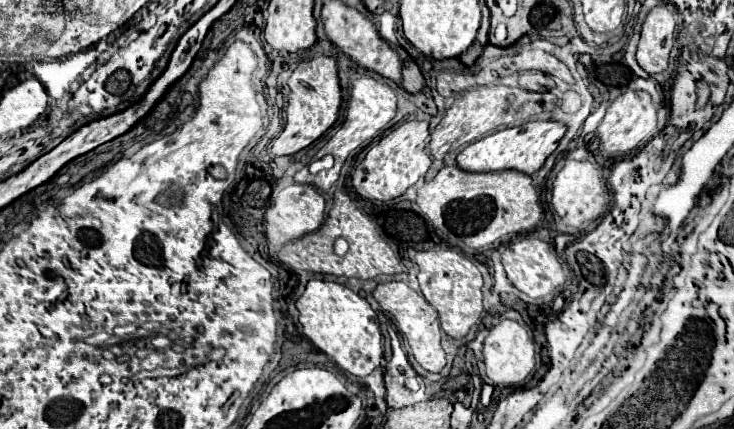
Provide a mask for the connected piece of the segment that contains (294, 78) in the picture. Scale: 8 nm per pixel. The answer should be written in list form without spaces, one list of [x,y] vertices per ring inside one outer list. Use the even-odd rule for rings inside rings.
[[[313,57],[309,61],[301,61],[293,75],[287,81],[289,95],[287,95],[287,109],[285,109],[285,127],[275,137],[271,151],[273,155],[293,155],[315,139],[319,139],[337,119],[339,105],[341,105],[341,87],[337,79],[337,65],[333,57]]]

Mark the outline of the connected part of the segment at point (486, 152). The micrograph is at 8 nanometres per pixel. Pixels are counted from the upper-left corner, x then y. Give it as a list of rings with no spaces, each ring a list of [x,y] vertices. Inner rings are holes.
[[[529,121],[529,123],[523,123],[521,127],[503,129],[467,145],[457,155],[457,165],[465,171],[477,171],[477,173],[515,169],[525,175],[533,175],[535,171],[541,169],[545,159],[557,149],[565,131],[567,131],[565,123],[557,123],[557,121]]]

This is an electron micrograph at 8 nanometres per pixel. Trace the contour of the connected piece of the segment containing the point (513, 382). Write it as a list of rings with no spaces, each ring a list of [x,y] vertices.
[[[501,321],[495,327],[491,327],[489,335],[483,343],[483,363],[487,377],[493,381],[493,385],[499,387],[521,387],[527,379],[527,375],[535,367],[535,347],[529,337],[529,333],[517,323],[517,321]]]

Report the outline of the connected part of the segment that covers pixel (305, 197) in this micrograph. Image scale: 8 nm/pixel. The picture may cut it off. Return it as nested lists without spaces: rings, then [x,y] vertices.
[[[293,183],[293,185],[285,187],[283,191],[279,191],[277,197],[267,205],[265,235],[271,245],[283,247],[285,243],[289,243],[293,239],[299,239],[307,233],[317,231],[323,223],[323,217],[325,217],[325,199],[321,197],[321,193],[315,187]]]

